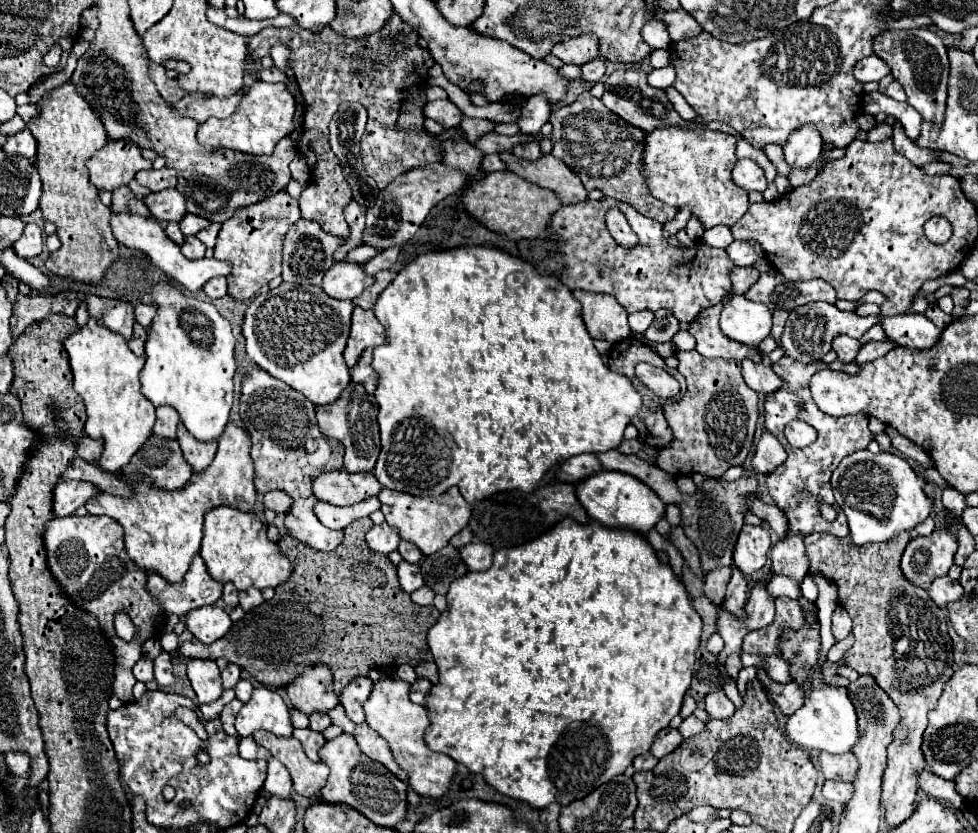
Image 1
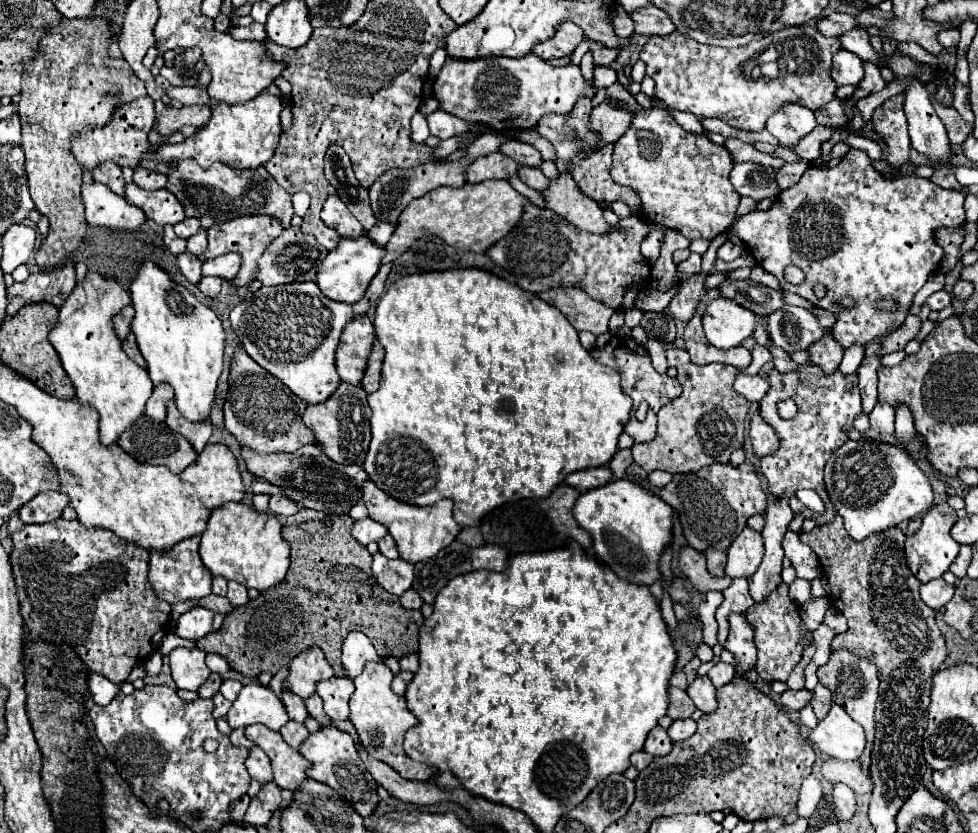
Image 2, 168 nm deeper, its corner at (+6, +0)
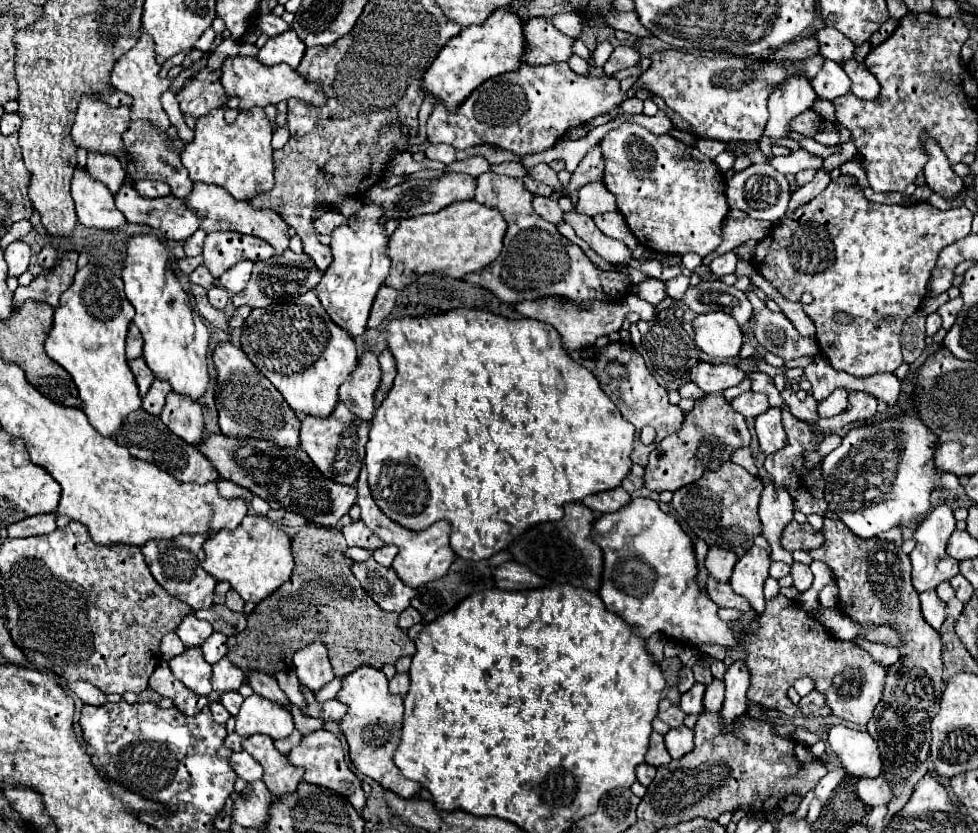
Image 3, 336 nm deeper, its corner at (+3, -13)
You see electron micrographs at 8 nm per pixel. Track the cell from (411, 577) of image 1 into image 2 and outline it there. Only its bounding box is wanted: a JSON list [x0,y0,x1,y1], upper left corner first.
[372,553,414,595]

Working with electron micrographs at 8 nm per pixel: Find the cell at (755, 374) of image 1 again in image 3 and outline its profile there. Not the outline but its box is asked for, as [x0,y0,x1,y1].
[731,392,769,418]

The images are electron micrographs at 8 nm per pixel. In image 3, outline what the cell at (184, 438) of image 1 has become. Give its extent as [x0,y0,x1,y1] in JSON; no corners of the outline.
[161,392,203,444]

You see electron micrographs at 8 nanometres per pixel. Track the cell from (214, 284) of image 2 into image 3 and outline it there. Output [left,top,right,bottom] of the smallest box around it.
[209,286,229,310]

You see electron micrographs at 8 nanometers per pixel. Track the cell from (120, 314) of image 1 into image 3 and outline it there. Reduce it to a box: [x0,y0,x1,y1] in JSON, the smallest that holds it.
[126,322,143,360]

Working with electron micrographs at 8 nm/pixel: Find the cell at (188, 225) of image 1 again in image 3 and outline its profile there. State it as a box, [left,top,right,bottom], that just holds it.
[185,230,205,256]

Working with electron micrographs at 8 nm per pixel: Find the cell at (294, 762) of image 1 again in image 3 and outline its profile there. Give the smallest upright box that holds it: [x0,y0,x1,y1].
[243,736,303,796]

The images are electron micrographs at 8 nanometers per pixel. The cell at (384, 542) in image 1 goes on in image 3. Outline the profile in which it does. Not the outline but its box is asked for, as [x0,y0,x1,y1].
[341,520,383,550]

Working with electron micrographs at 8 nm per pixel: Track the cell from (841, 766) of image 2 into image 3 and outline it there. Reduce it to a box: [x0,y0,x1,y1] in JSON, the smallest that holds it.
[857,776,893,806]

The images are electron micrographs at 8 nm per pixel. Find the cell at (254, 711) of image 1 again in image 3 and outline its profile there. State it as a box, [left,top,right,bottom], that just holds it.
[235,694,295,740]

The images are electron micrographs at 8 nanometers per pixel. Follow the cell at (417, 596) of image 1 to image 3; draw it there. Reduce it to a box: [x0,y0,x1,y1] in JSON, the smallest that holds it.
[399,606,421,628]

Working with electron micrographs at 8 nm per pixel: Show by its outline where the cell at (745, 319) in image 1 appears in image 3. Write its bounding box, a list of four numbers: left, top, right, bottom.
[693,312,743,360]

